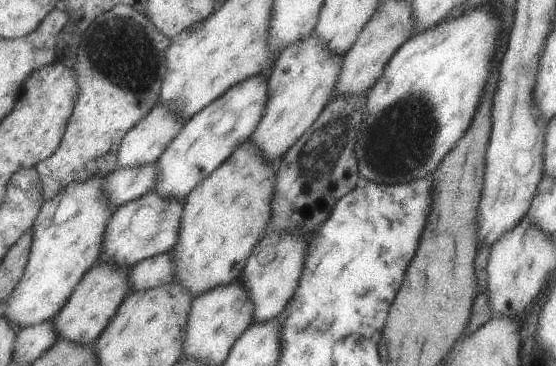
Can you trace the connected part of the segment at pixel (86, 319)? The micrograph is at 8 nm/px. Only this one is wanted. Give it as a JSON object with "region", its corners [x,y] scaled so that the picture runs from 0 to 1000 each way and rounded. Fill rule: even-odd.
{"region":[[[176,716],[147,757],[147,768],[133,784],[129,806],[119,833],[101,855],[94,872],[97,899],[104,910],[103,926],[124,932],[133,943],[167,943],[187,893],[194,888],[198,866],[219,836],[223,817],[234,801],[230,732],[216,724],[194,724]]]}

